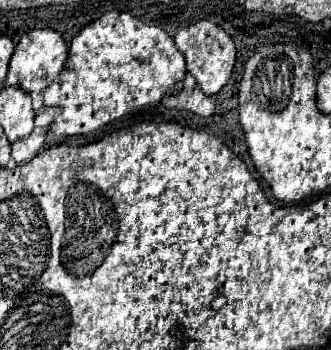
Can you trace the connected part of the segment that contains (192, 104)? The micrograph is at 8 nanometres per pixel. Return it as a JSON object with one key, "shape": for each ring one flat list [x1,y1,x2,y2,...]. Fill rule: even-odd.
{"shape":[[191,74,185,76,185,82,183,82,183,90,175,96,165,96,161,100,167,108,177,108,177,110,189,110,197,116,211,116,213,114,213,98,205,96,195,78]]}

